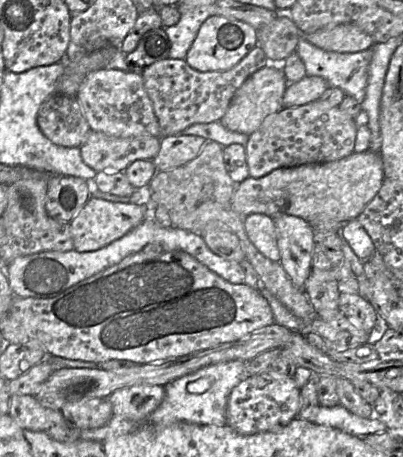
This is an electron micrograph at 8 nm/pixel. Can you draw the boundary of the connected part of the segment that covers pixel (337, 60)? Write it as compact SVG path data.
M301 35L295 52L304 63L307 76L323 78L329 87L340 88L346 96L353 97L359 103L364 100L372 49L355 53L325 51L312 45Z

